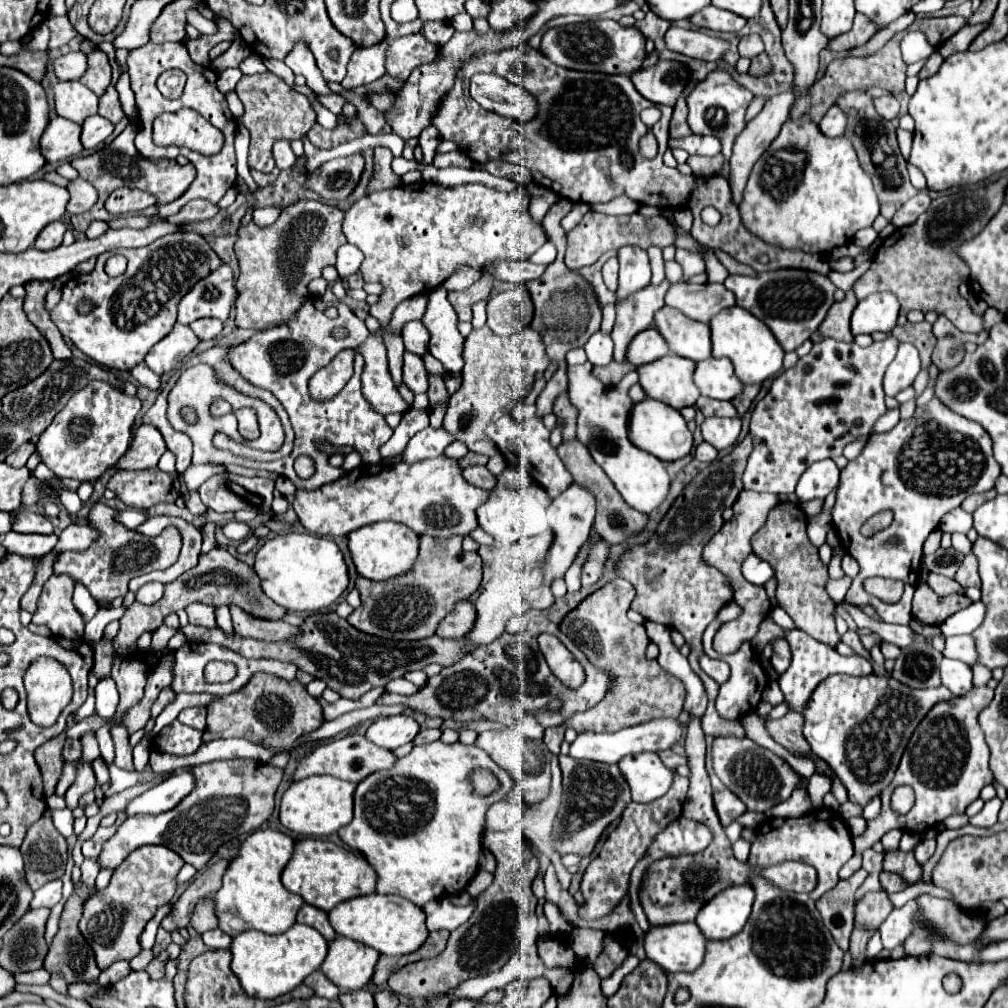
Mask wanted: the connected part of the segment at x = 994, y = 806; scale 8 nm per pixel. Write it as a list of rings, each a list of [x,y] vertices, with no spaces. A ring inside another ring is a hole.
[[[998,797],[986,801],[984,809],[982,809],[978,815],[974,815],[974,817],[970,819],[970,823],[976,825],[976,827],[992,827],[992,825],[998,821],[998,811],[1000,811],[1000,807],[1002,807],[1002,801],[1000,801]]]

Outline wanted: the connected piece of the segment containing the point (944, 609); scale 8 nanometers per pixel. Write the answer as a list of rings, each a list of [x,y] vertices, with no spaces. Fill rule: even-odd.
[[[920,583],[912,599],[912,609],[920,609],[916,611],[918,621],[928,625],[940,625],[956,611],[966,609],[970,603],[972,601],[962,593],[956,593],[952,597],[936,597],[936,593],[932,593],[926,583]]]

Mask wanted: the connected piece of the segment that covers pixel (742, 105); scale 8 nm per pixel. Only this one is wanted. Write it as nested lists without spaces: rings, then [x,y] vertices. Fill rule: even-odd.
[[[716,67],[686,97],[686,103],[688,103],[686,121],[692,129],[692,133],[722,137],[722,153],[728,159],[732,155],[732,145],[734,145],[736,135],[744,129],[744,113],[746,113],[746,107],[750,105],[750,101],[752,101],[752,93],[748,93],[748,89],[744,89],[740,83],[736,83],[736,79],[724,67]]]

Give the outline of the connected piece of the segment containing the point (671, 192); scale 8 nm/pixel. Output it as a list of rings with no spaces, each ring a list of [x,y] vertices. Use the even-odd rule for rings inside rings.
[[[508,47],[508,49],[500,49],[500,51],[494,51],[494,53],[484,53],[484,55],[474,55],[470,57],[466,63],[462,63],[462,67],[456,71],[456,83],[454,87],[440,99],[438,103],[438,109],[432,117],[432,125],[438,129],[440,137],[442,139],[450,139],[454,143],[458,143],[458,151],[466,153],[474,163],[486,163],[490,159],[504,159],[504,161],[510,161],[510,163],[518,163],[518,165],[524,165],[528,167],[530,171],[536,171],[536,173],[542,173],[544,177],[548,177],[550,181],[556,181],[560,183],[562,187],[554,187],[558,189],[556,193],[564,199],[570,199],[570,201],[582,201],[582,203],[604,203],[604,201],[610,201],[612,197],[616,195],[628,195],[630,199],[642,203],[642,205],[654,205],[654,207],[688,207],[694,215],[694,225],[692,225],[692,237],[710,247],[710,249],[722,249],[726,251],[728,255],[732,255],[736,261],[740,263],[746,263],[750,265],[752,269],[756,271],[776,271],[776,269],[804,269],[804,271],[814,271],[814,273],[822,273],[822,275],[828,275],[830,267],[828,267],[828,261],[820,255],[810,255],[810,253],[802,253],[802,251],[788,251],[788,249],[778,249],[778,247],[772,247],[764,241],[760,241],[758,237],[752,237],[752,233],[748,233],[740,221],[740,213],[738,213],[738,207],[732,203],[732,197],[730,197],[730,187],[728,187],[728,181],[720,175],[712,175],[712,177],[688,177],[688,175],[682,175],[678,169],[668,169],[664,163],[662,163],[662,155],[668,147],[668,121],[670,121],[670,115],[672,115],[672,109],[670,107],[664,107],[660,105],[658,109],[662,111],[662,119],[652,127],[652,133],[658,141],[658,155],[654,159],[646,159],[642,157],[640,153],[640,137],[644,137],[648,133],[648,127],[640,121],[640,111],[646,109],[646,107],[652,107],[652,103],[648,103],[632,85],[630,77],[628,75],[606,75],[606,73],[580,73],[580,71],[570,71],[570,69],[562,69],[562,67],[556,67],[552,61],[548,61],[548,57],[544,57],[538,49],[528,49],[526,53],[520,51],[520,47]],[[516,61],[524,61],[526,67],[528,67],[528,75],[526,77],[518,77],[514,75],[512,67]],[[474,73],[496,73],[504,79],[508,79],[510,83],[514,85],[520,85],[522,89],[534,93],[538,97],[538,103],[540,103],[540,113],[536,115],[536,119],[532,119],[530,123],[518,123],[518,121],[512,121],[512,119],[506,119],[506,117],[500,117],[492,111],[484,111],[476,101],[472,101],[472,97],[468,95],[468,83],[470,83],[470,77]],[[598,155],[606,155],[610,157],[610,175],[606,177],[602,171],[598,171],[594,167],[594,161]],[[712,205],[714,209],[720,211],[722,219],[716,227],[710,227],[706,225],[702,219],[700,219],[700,213],[704,207]],[[760,255],[768,255],[770,261],[766,265],[758,263],[758,257]]]

